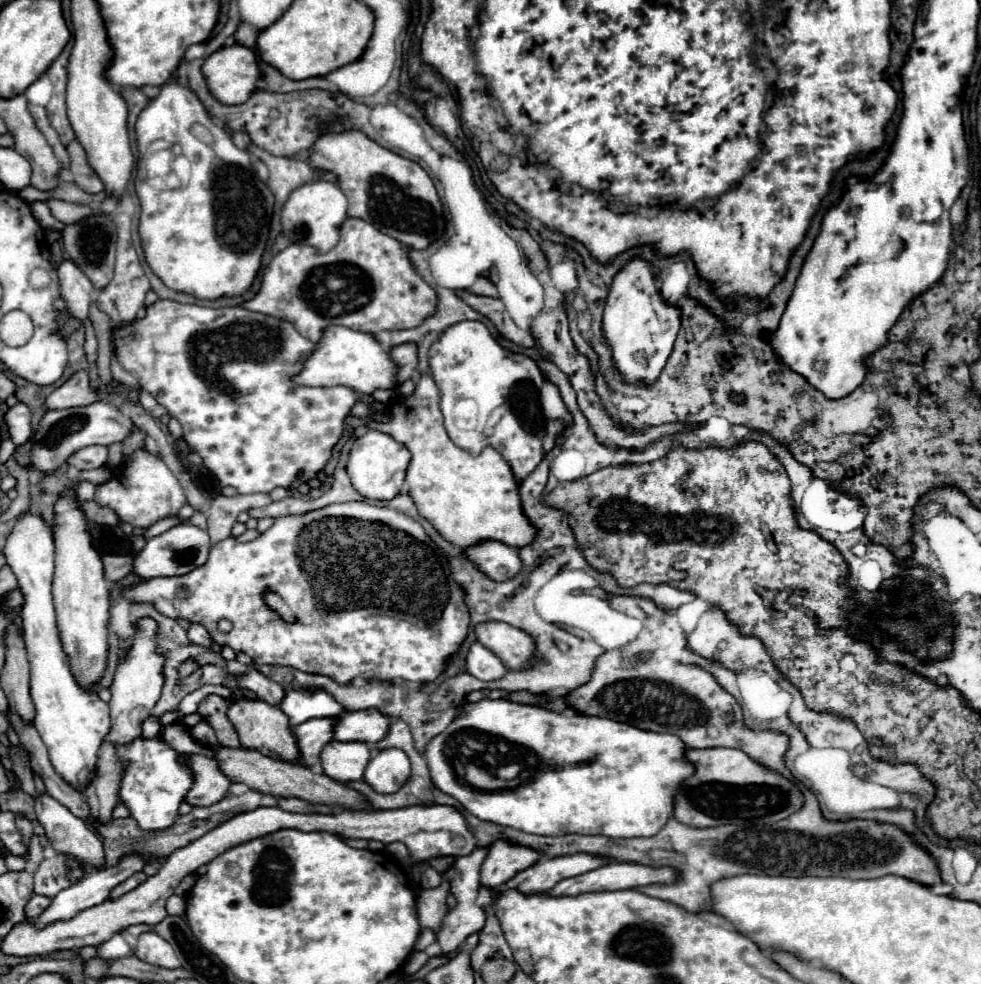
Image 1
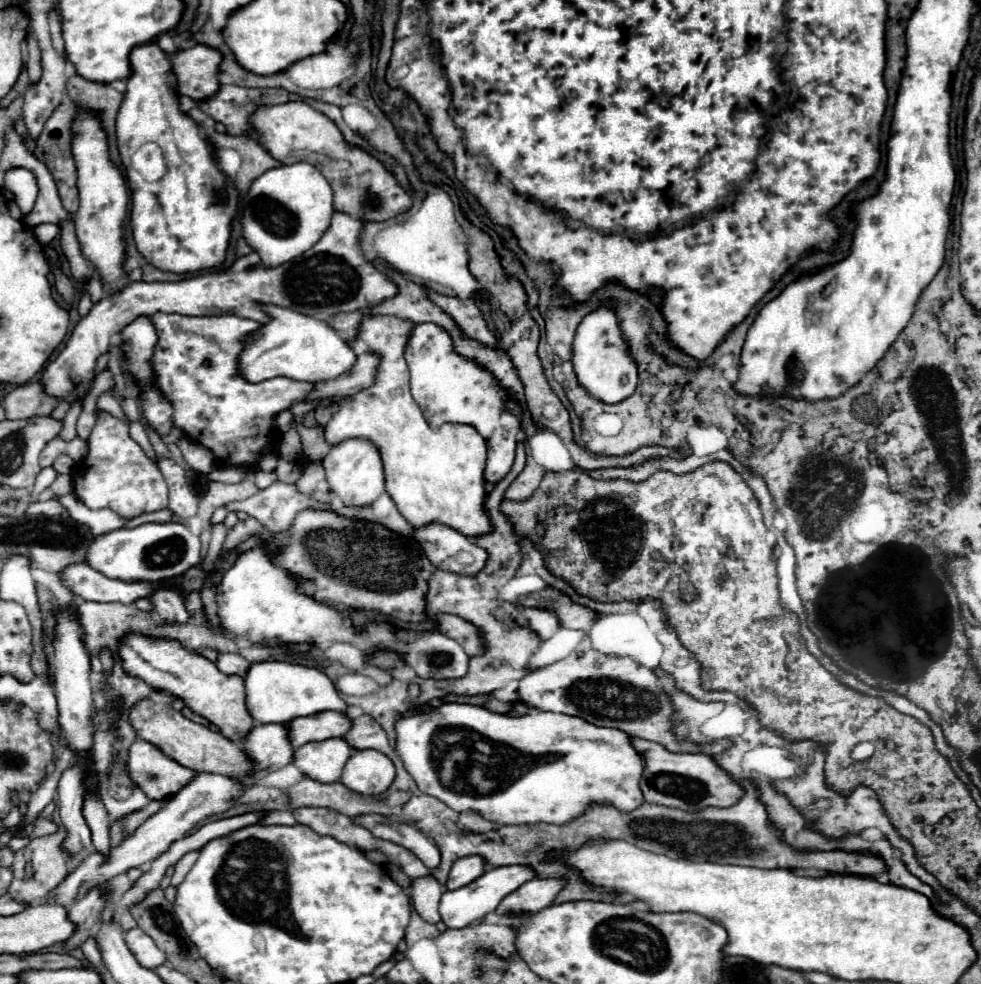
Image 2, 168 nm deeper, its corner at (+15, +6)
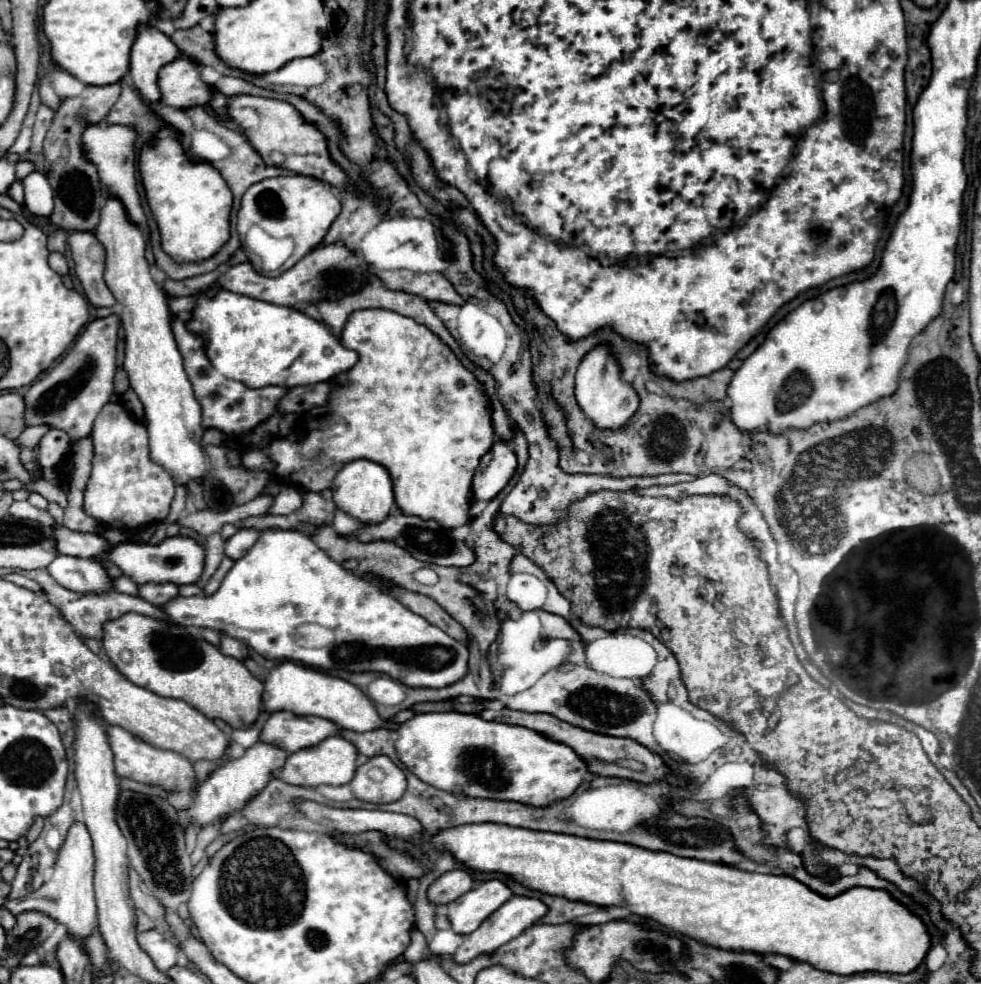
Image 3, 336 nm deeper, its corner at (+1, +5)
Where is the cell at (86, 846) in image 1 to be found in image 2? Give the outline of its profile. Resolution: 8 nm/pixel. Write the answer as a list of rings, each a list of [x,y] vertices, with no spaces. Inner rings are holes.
[[[44,818],[44,820],[38,820],[36,822],[36,828],[32,832],[32,836],[44,836],[44,834],[52,834],[56,830],[54,822],[50,818]]]

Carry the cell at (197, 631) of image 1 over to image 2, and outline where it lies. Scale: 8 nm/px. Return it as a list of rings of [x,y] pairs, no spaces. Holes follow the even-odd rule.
[[[160,588],[152,598],[148,598],[150,604],[154,606],[154,612],[164,620],[164,622],[180,622],[186,624],[190,620],[190,614],[186,612],[182,594],[176,590],[166,590]]]

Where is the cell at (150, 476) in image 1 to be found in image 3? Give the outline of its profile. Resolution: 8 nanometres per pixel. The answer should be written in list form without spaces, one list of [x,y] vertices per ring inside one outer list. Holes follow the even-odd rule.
[[[106,403],[92,429],[94,459],[92,475],[84,491],[84,511],[108,527],[138,529],[146,523],[164,521],[174,499],[174,479],[150,459],[146,427],[132,419],[122,403]]]

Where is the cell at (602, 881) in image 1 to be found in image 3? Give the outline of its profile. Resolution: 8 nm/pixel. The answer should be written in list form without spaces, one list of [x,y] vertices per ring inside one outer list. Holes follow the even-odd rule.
[[[514,895],[500,909],[496,909],[474,933],[470,933],[470,935],[464,937],[464,943],[454,953],[454,961],[456,963],[468,963],[470,959],[482,955],[482,953],[496,951],[500,945],[504,945],[510,939],[518,937],[524,929],[528,929],[534,923],[538,923],[546,913],[548,913],[548,907],[540,899],[536,899],[536,897],[524,897],[524,895]]]

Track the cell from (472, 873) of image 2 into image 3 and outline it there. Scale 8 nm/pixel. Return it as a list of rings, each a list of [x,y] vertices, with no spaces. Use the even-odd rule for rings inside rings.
[[[464,869],[448,871],[430,885],[428,899],[436,905],[446,905],[446,903],[458,899],[460,895],[464,895],[466,891],[470,891],[472,887],[474,887],[474,879],[468,871],[464,871]]]

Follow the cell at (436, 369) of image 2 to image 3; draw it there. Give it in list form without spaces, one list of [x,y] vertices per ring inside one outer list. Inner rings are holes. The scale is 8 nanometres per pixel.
[[[496,441],[474,475],[474,501],[496,497],[516,471],[516,453],[510,441]]]

